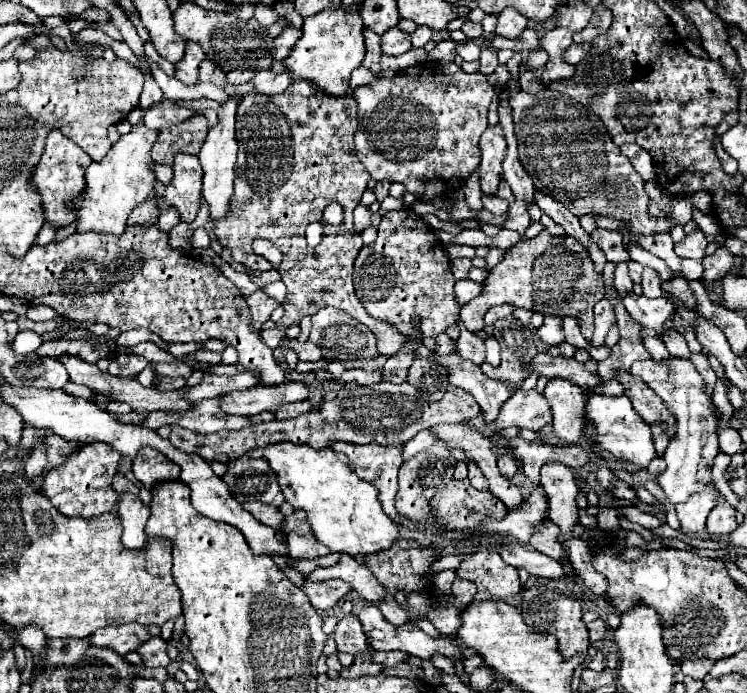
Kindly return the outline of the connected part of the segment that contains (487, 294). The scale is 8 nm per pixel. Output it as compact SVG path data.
M547 230L539 236L519 240L513 248L507 250L503 262L489 270L483 290L477 298L461 310L461 322L467 330L483 330L483 316L495 304L513 304L517 308L531 308L541 314L571 316L577 318L581 334L587 342L593 338L593 306L605 296L603 276L595 272L591 258L585 248L571 236L555 238Z

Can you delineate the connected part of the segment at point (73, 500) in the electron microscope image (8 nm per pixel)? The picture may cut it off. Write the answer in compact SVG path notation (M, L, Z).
M93 442L91 446L83 446L79 454L67 458L67 462L43 476L43 492L51 500L51 504L65 516L101 516L105 512L117 514L117 494L111 486L111 478L117 472L119 452L111 450L105 442Z

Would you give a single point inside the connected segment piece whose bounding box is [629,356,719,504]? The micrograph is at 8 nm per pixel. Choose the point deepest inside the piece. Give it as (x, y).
(689, 457)

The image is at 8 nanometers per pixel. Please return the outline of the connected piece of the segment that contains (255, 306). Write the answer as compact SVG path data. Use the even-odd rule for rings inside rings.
M261 290L249 294L245 300L251 310L251 328L255 328L255 330L261 330L261 326L269 320L271 312L279 306L279 302L275 302L267 294L263 294Z

